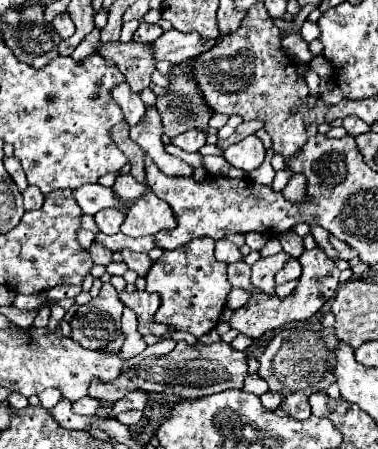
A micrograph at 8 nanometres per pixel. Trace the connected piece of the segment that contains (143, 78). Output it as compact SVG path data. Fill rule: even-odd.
M117 42L117 44L101 44L97 50L105 60L113 60L119 72L125 76L125 82L133 92L139 92L151 84L151 74L155 70L155 58L151 56L151 48L147 44L137 42Z

